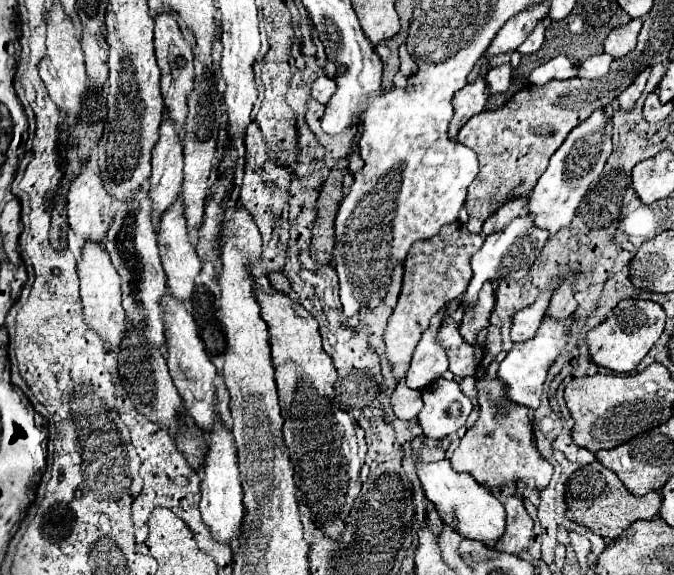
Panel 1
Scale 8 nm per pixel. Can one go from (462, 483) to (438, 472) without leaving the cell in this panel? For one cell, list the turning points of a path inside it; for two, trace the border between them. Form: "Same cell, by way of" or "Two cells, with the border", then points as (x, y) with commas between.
Same cell, by way of (450, 481)

